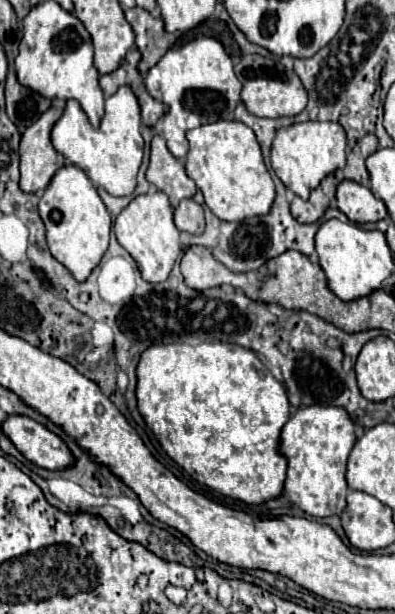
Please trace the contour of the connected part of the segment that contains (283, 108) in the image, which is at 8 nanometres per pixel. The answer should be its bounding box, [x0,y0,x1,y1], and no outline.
[236,54,308,118]

